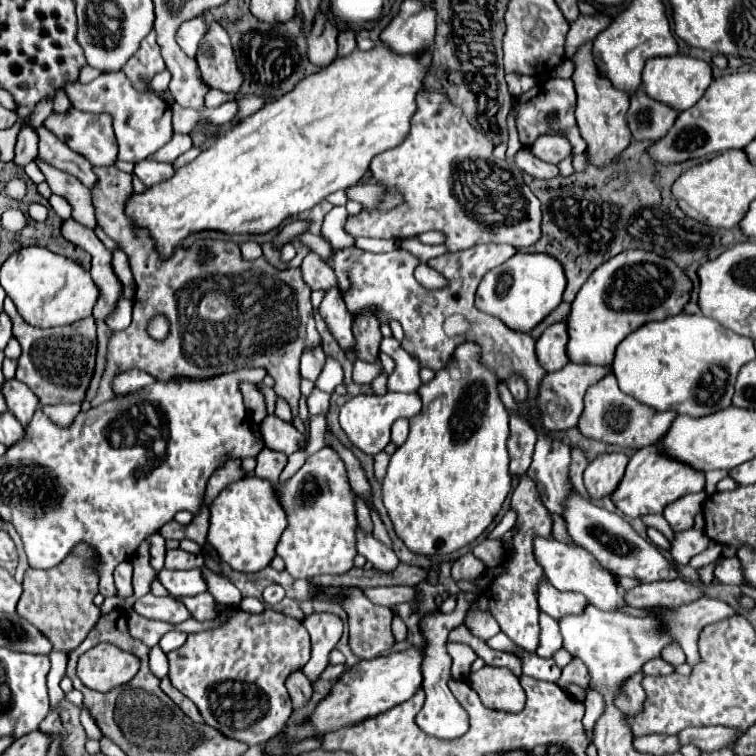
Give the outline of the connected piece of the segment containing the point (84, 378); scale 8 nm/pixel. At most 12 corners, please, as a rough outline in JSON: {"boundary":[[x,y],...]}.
{"boundary":[[5,298],[21,344],[17,380],[41,404],[85,398],[95,322],[29,326]]}

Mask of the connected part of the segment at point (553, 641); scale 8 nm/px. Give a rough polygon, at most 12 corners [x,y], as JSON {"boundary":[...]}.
{"boundary":[[545,612],[539,614],[541,658],[551,658],[561,648],[559,626]]}

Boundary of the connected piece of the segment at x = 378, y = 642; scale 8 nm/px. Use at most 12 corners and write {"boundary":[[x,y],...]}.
{"boundary":[[325,586],[341,596],[349,648],[361,660],[393,648],[389,608],[359,588]]}

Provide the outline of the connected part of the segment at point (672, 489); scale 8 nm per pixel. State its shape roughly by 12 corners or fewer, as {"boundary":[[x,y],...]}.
{"boundary":[[657,446],[637,450],[613,492],[631,516],[701,492],[705,474]]}

